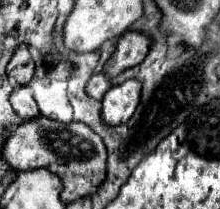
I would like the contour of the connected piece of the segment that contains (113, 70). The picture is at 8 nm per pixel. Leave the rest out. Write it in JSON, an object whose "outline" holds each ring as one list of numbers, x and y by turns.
{"outline":[[127,31,125,35,119,37,115,53,103,65,103,75,107,77,121,75,125,69,141,63,147,51,149,51,149,37,137,31]]}

